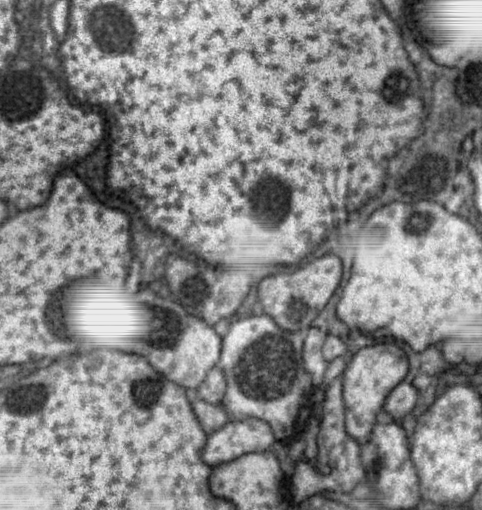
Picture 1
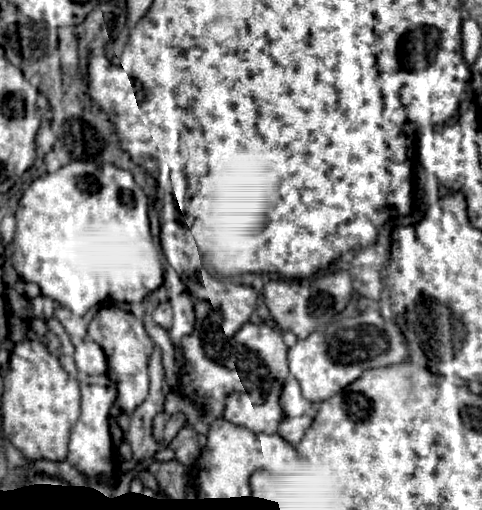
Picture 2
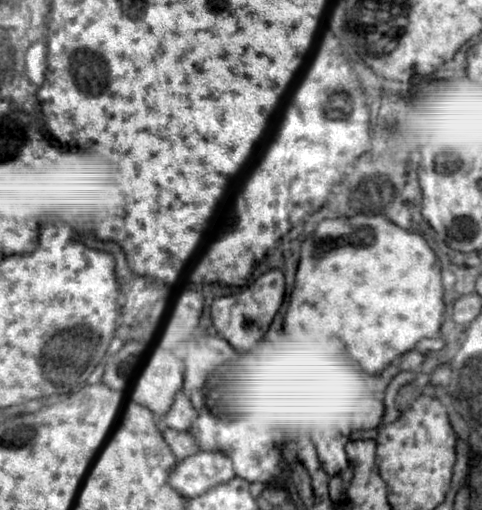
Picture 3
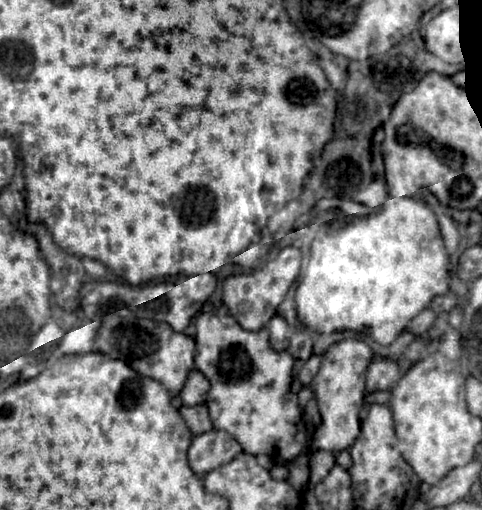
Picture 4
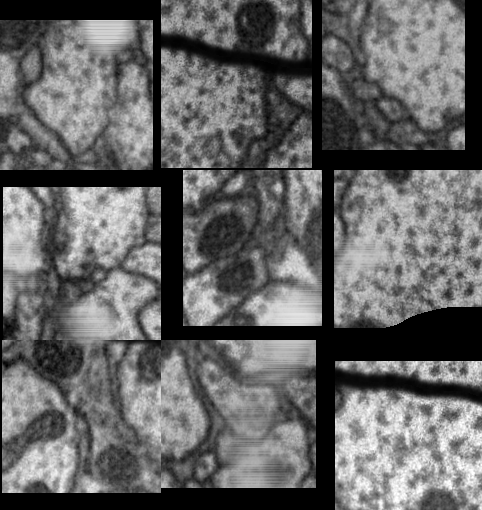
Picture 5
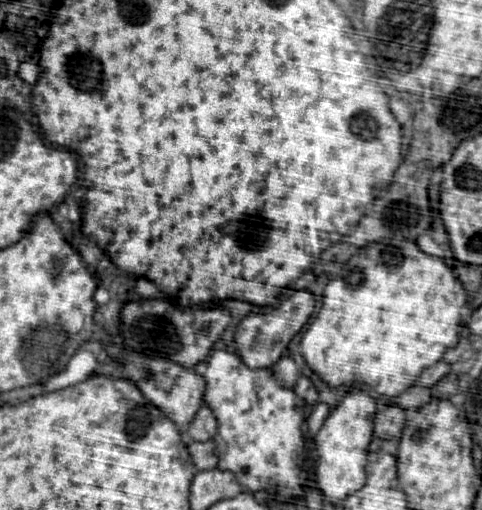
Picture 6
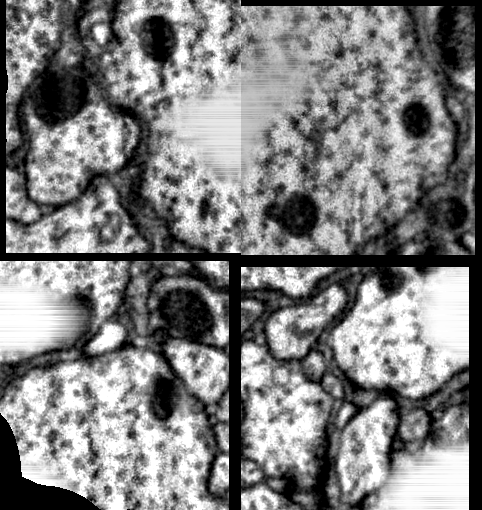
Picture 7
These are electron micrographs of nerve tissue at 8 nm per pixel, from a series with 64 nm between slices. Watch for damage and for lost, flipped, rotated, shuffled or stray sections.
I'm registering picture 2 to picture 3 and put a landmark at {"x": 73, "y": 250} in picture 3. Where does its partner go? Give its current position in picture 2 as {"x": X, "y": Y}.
{"x": 433, "y": 226}

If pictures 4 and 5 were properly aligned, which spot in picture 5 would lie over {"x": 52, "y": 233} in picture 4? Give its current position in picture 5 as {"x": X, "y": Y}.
{"x": 244, "y": 150}

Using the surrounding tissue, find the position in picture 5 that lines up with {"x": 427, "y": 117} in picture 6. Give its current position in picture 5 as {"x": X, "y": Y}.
{"x": 89, "y": 358}

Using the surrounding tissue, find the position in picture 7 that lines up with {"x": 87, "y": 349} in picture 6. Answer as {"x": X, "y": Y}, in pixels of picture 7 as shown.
{"x": 117, "y": 320}

